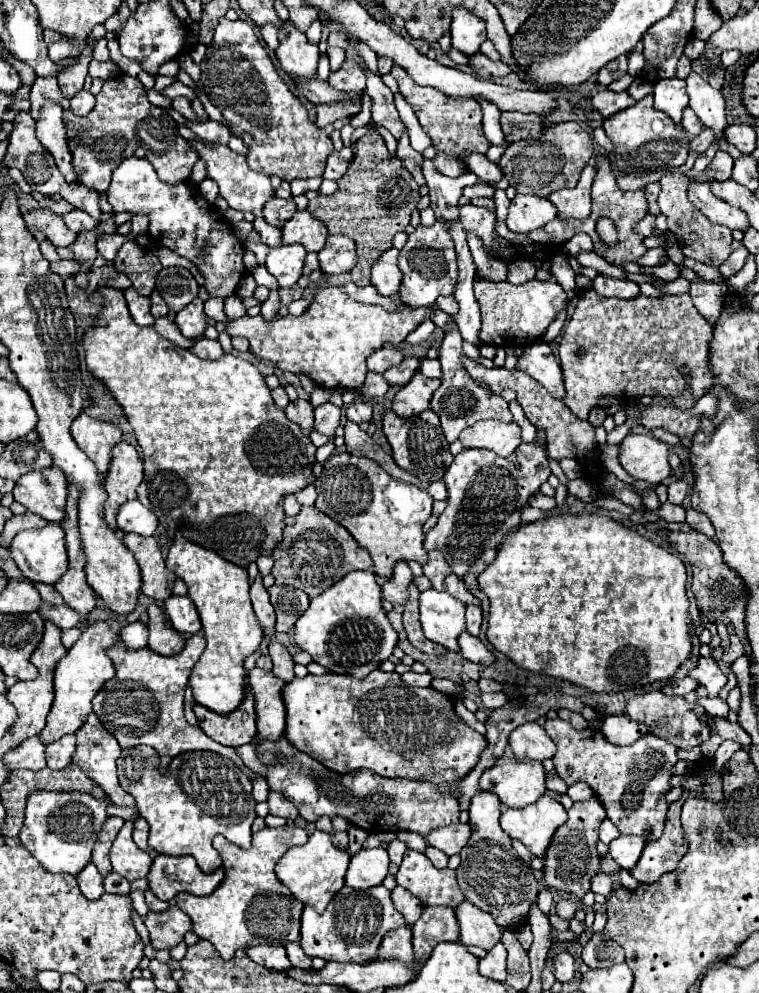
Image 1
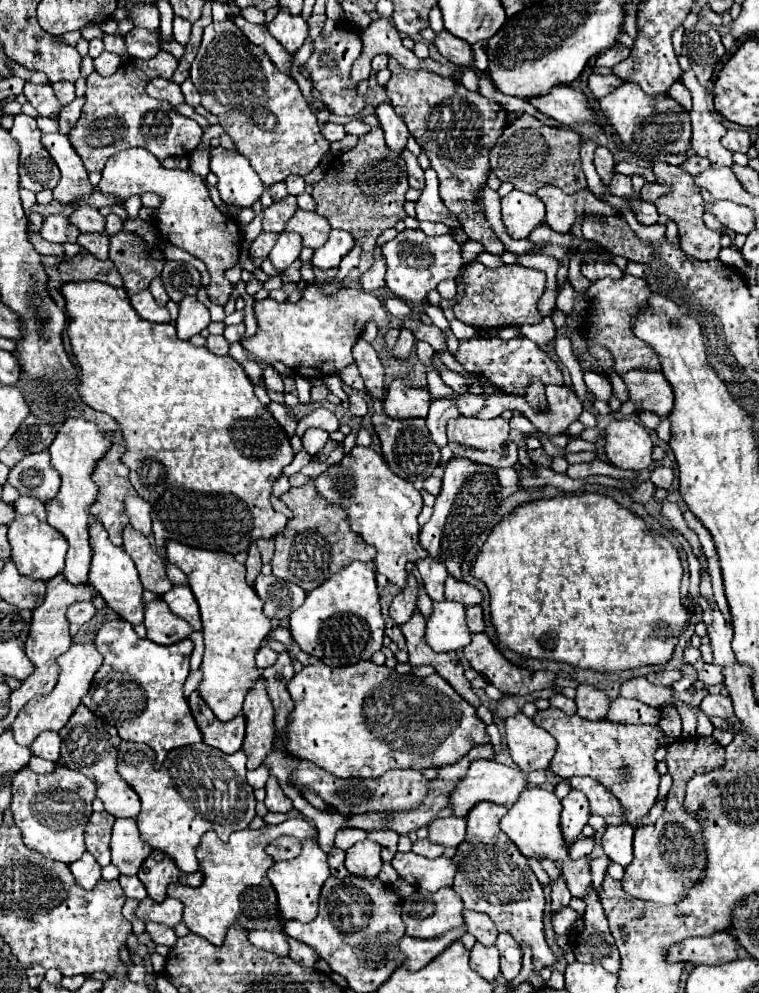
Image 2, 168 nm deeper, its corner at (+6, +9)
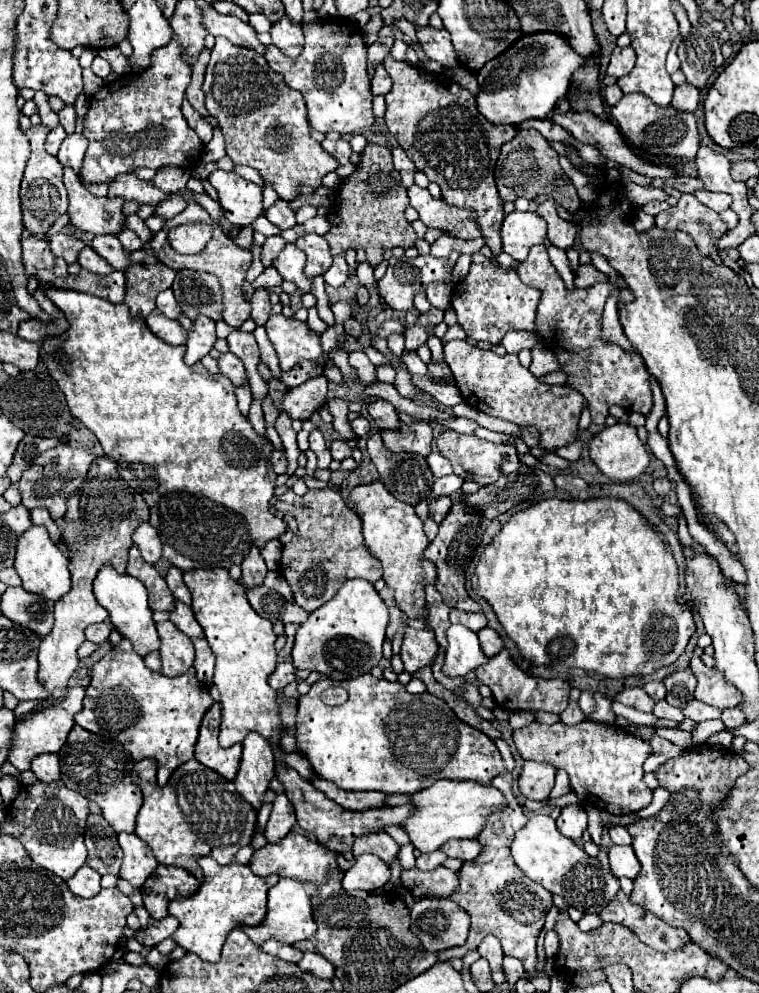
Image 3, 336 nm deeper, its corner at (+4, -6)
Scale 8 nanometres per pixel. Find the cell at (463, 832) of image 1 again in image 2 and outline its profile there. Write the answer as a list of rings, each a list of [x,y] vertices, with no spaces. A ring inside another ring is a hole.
[[[455,815],[447,819],[435,819],[429,823],[427,839],[443,847],[457,847],[465,839],[465,825],[465,819]]]

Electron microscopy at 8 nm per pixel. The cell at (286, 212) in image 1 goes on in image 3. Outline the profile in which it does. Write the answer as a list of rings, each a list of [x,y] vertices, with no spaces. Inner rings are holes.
[[[269,236],[263,244],[263,252],[261,252],[261,262],[265,268],[269,268],[273,264],[273,260],[277,258],[277,254],[281,252],[281,248],[285,246],[285,240],[281,236]]]

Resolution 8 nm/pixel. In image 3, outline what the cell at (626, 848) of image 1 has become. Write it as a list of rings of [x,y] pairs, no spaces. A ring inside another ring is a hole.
[[[611,846],[609,850],[609,862],[611,862],[611,872],[621,878],[637,878],[641,864],[633,852],[631,846]]]

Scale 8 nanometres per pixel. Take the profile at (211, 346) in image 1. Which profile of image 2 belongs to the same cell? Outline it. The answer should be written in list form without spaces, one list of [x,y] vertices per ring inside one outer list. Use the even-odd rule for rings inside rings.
[[[209,335],[205,347],[215,355],[225,355],[229,351],[229,343],[227,343],[227,339],[223,335]]]

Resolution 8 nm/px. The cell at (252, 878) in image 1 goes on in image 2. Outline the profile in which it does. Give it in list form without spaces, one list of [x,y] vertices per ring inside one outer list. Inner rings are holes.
[[[287,819],[279,825],[263,825],[259,829],[241,829],[241,831],[235,831],[227,843],[223,843],[213,831],[207,831],[201,839],[201,845],[199,845],[199,851],[197,851],[197,857],[199,857],[199,863],[201,863],[201,871],[205,875],[203,883],[199,887],[187,887],[187,885],[181,885],[181,883],[173,883],[169,885],[167,889],[167,895],[169,897],[175,897],[179,899],[185,909],[183,909],[183,923],[187,925],[187,929],[191,933],[199,933],[201,937],[205,937],[207,941],[211,941],[213,945],[223,945],[225,941],[225,935],[227,935],[227,929],[231,925],[241,925],[243,929],[247,931],[257,931],[257,929],[281,929],[285,925],[283,917],[279,915],[279,903],[277,903],[277,893],[271,885],[271,881],[267,879],[267,869],[273,865],[273,859],[267,855],[267,845],[271,841],[275,841],[277,837],[281,835],[293,835],[293,837],[315,837],[317,835],[317,829],[311,827],[305,819]]]

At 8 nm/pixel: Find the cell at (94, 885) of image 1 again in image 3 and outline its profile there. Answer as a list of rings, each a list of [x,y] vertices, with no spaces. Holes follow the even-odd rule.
[[[83,864],[83,866],[77,870],[77,874],[75,874],[67,884],[69,884],[69,890],[71,890],[73,894],[77,894],[77,896],[81,896],[81,898],[93,898],[93,896],[97,896],[99,890],[101,890],[99,880],[101,880],[101,876],[99,876],[93,868],[89,868],[87,864]]]

